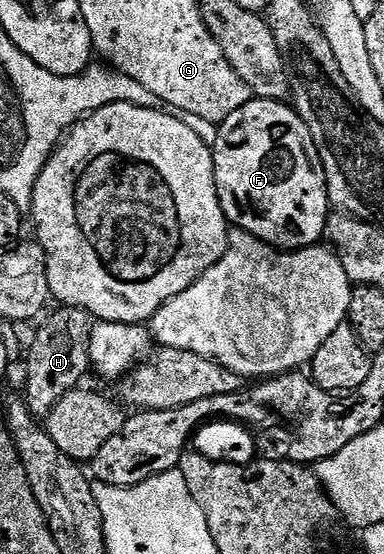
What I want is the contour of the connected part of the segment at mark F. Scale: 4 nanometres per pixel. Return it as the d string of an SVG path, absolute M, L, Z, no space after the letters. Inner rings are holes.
M253 99L245 107L233 111L229 119L225 119L219 125L217 143L213 146L215 155L215 182L217 183L217 195L221 199L223 214L228 222L236 229L243 229L249 235L261 239L266 245L272 245L274 249L294 251L297 249L310 249L318 246L324 240L327 231L327 219L329 216L329 202L327 200L327 180L323 174L323 164L319 158L317 147L313 143L313 135L309 135L309 127L300 119L298 113L290 104L282 101L264 101Z

